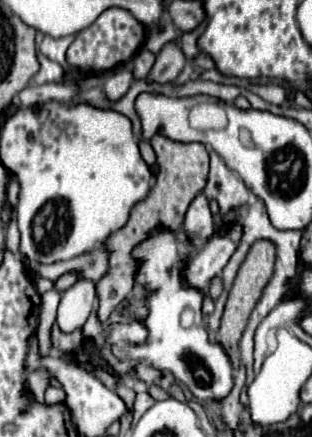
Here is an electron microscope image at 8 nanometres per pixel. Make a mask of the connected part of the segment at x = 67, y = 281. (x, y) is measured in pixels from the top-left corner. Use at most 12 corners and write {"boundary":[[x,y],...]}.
{"boundary":[[67,272],[53,284],[57,292],[71,288],[81,276],[79,272]]}

